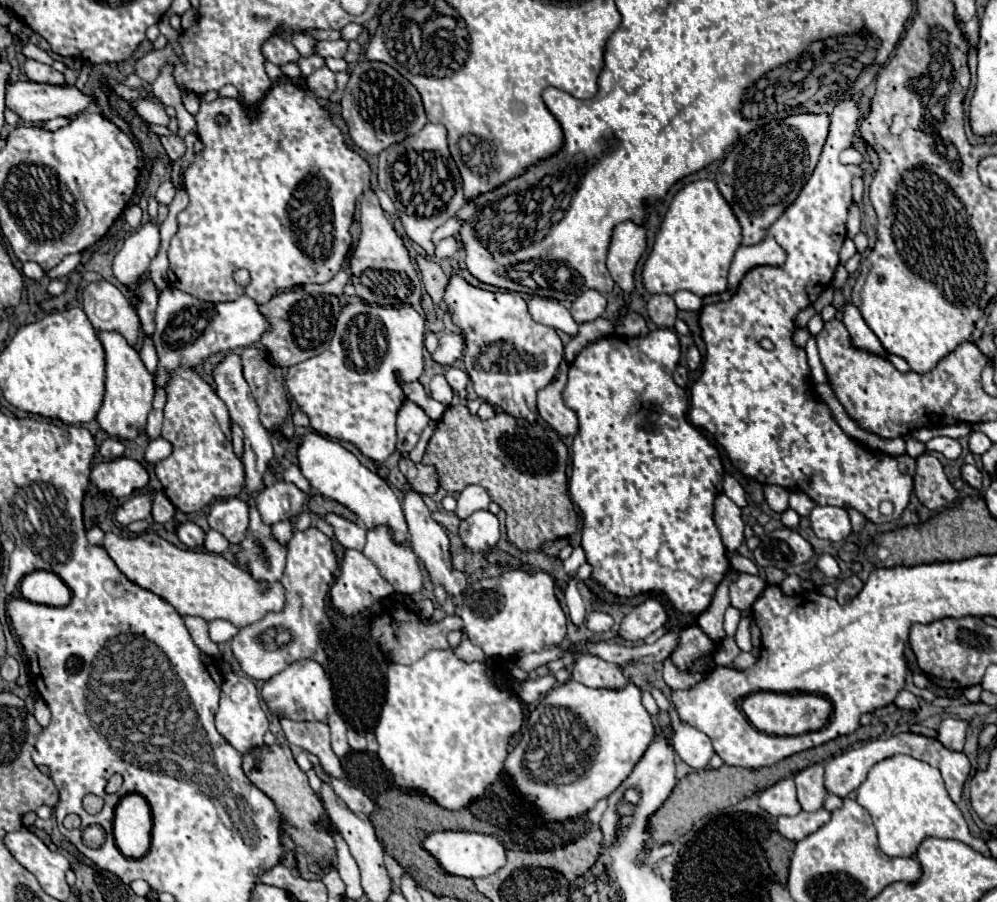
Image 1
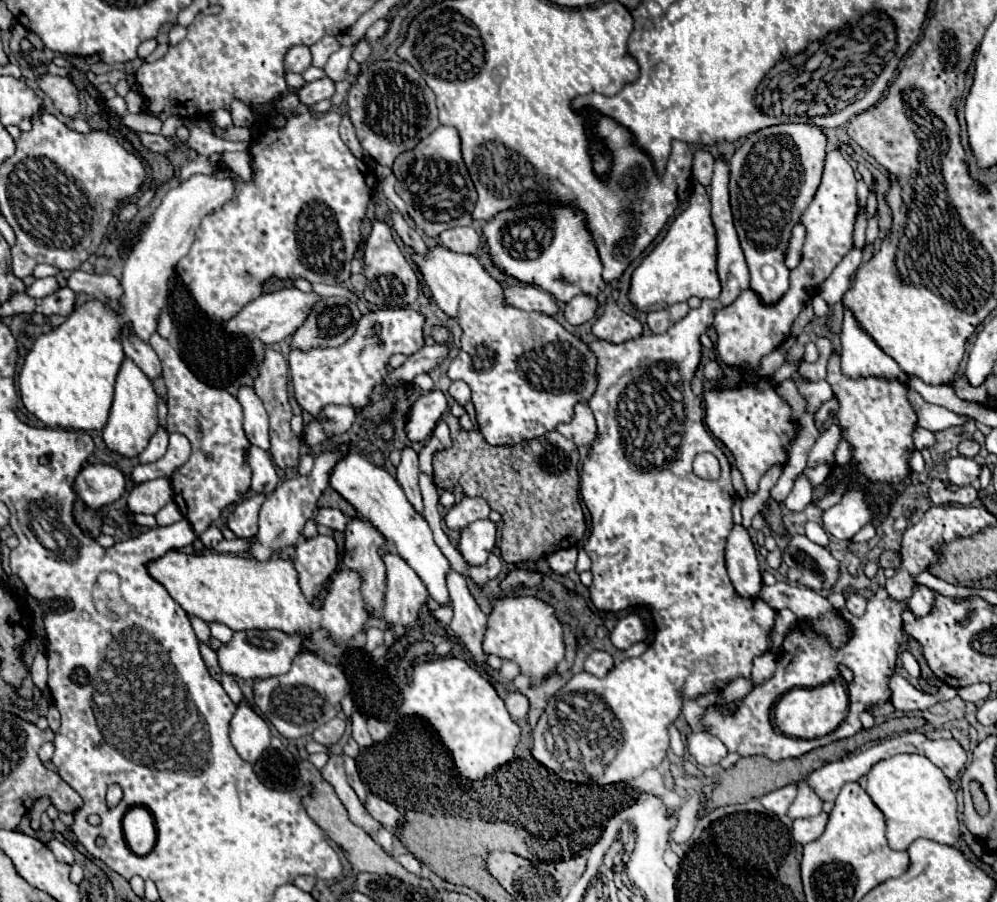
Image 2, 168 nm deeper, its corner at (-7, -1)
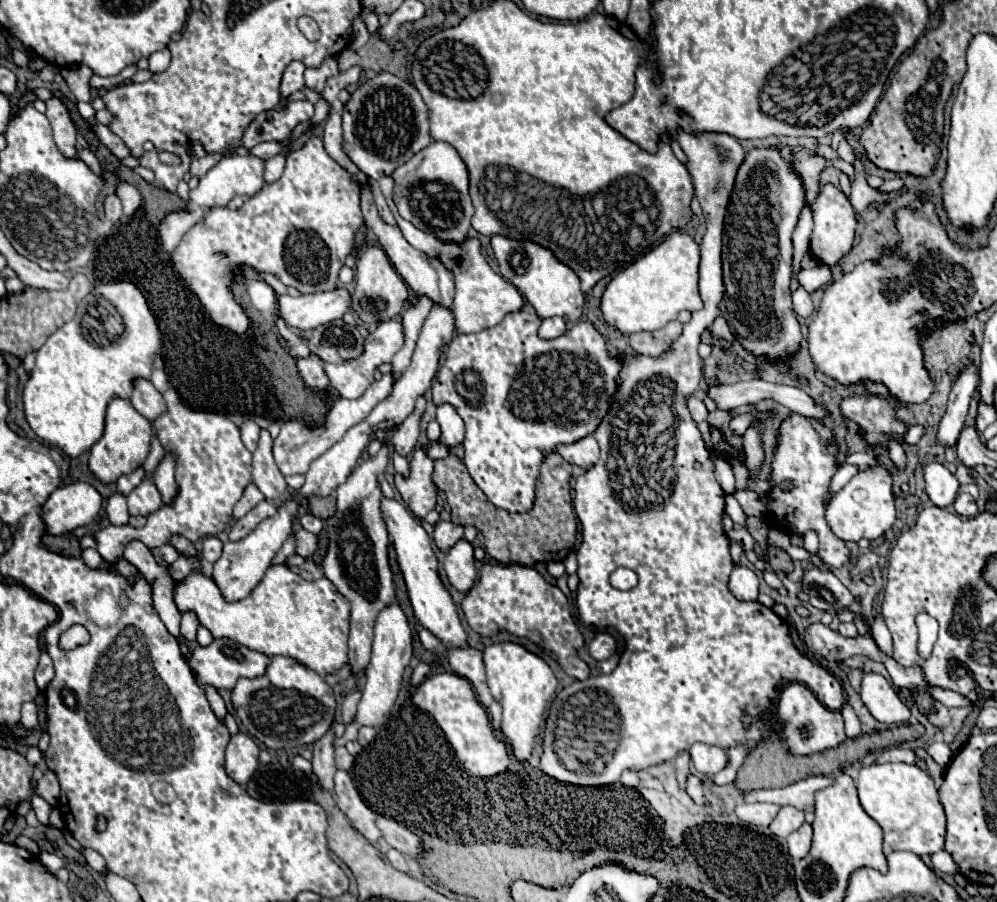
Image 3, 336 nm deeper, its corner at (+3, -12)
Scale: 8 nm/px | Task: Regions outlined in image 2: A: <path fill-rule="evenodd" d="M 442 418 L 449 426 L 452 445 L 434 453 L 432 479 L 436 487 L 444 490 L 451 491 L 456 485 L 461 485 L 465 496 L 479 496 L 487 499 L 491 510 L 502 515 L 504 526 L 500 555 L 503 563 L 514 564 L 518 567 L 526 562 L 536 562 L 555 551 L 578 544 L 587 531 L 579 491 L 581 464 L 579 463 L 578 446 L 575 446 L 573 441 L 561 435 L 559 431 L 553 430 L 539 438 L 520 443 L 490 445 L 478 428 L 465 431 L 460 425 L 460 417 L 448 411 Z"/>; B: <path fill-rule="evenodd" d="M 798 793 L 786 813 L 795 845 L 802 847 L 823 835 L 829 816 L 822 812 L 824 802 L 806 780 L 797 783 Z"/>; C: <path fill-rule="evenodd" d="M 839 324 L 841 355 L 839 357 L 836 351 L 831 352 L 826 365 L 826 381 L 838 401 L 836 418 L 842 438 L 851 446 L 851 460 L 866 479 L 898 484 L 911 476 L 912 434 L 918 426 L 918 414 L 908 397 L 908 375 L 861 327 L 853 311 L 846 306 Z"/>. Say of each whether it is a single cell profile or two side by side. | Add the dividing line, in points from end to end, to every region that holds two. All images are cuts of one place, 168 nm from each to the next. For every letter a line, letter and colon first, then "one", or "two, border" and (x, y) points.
A: one
B: two, border (821, 812), (811, 816), (794, 818), (790, 821)
C: two, border (840, 355), (840, 368), (849, 376), (876, 375), (893, 377), (901, 380), (907, 386)

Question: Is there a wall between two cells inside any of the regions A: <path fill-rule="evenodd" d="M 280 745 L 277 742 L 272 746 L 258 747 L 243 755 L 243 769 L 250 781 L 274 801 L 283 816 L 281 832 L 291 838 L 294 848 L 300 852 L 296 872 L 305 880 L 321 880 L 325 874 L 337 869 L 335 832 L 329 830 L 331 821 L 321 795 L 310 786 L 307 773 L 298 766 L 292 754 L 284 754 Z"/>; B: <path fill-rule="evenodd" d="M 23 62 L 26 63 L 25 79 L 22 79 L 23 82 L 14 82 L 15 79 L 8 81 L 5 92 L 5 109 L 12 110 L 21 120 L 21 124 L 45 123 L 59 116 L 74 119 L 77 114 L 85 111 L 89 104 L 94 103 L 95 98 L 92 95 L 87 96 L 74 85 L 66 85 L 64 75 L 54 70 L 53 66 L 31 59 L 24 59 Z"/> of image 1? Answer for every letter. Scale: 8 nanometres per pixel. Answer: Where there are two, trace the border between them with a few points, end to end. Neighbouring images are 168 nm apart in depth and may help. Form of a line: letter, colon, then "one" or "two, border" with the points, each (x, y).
A: one
B: two, border (25, 79), (40, 83), (50, 83), (52, 85), (65, 85)

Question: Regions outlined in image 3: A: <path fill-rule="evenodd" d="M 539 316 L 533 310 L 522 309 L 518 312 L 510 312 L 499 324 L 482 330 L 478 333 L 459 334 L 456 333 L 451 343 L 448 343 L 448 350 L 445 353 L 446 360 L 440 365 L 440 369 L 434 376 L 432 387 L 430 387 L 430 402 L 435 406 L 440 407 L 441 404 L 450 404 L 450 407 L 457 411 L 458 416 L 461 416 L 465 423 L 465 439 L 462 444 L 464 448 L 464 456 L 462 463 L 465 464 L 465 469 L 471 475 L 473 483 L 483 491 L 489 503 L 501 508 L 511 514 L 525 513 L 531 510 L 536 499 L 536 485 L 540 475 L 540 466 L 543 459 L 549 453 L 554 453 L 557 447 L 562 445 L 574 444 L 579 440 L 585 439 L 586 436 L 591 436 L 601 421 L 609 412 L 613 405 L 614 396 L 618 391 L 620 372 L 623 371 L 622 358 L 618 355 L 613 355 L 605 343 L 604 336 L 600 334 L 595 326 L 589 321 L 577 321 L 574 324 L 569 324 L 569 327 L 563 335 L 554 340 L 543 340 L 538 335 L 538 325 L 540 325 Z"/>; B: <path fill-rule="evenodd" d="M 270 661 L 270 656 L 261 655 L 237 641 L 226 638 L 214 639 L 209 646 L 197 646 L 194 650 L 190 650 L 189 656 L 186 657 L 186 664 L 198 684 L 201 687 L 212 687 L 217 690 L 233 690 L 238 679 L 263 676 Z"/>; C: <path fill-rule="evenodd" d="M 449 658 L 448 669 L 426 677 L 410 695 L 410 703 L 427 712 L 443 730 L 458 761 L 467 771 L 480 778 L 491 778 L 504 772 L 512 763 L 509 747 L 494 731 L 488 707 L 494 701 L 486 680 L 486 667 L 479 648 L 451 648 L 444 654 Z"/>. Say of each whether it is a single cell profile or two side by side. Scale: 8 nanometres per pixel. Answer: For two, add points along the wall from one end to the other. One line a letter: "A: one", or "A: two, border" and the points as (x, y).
A: one
B: one
C: two, border (447, 669), (464, 677), (470, 683), (476, 699), (487, 709)

